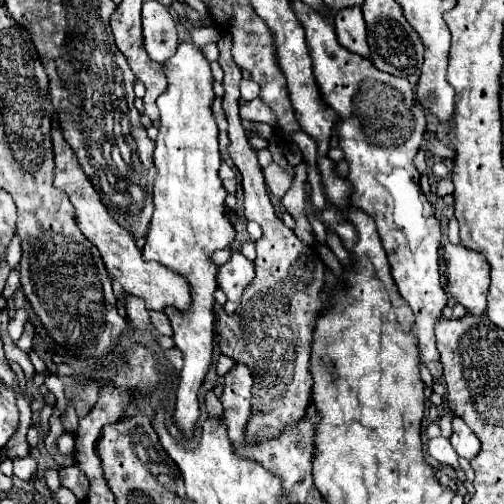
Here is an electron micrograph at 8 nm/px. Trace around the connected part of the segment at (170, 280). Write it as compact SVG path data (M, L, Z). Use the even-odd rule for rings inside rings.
M54 128L54 132L52 132L52 142L54 142L54 154L56 154L54 186L68 194L70 202L76 208L78 228L100 250L108 272L122 284L122 288L128 294L132 294L136 298L142 298L146 302L146 306L152 308L152 310L164 310L168 306L180 310L180 312L188 310L190 304L192 304L188 280L184 280L184 276L180 276L178 272L172 272L170 268L164 268L160 262L146 262L142 258L142 252L134 244L134 236L126 228L120 228L120 224L116 224L116 220L112 220L108 216L108 210L104 208L104 202L100 200L98 192L90 184L88 176L82 172L82 168L76 160L76 154L66 144L66 140L62 138L62 132L58 128Z

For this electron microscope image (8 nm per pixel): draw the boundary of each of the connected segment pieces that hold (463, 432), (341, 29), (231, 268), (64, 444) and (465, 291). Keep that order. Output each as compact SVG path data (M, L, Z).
M460 418L452 420L452 428L454 434L450 436L450 444L456 450L456 454L460 458L466 458L468 462L474 460L474 456L480 452L480 440L476 438L476 434Z
M352 6L352 8L338 10L334 16L334 28L336 28L338 42L344 48L368 58L370 50L366 44L366 24L364 24L360 8Z
M232 250L230 260L218 268L218 286L224 290L228 302L224 304L226 310L236 310L240 302L242 290L254 278L254 264L244 258L238 250Z
M64 432L57 440L58 450L62 454L73 454L75 439L74 436L68 432Z
M454 244L444 246L444 262L448 268L448 292L468 314L482 316L486 312L490 264L482 254Z

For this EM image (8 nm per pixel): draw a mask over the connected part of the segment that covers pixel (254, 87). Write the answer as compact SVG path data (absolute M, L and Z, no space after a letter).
M242 80L240 82L240 94L242 94L242 100L253 100L258 97L260 93L260 87L254 80Z

